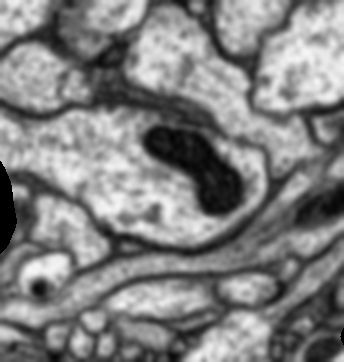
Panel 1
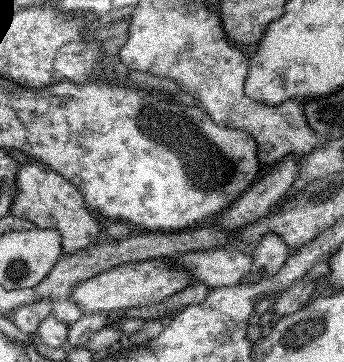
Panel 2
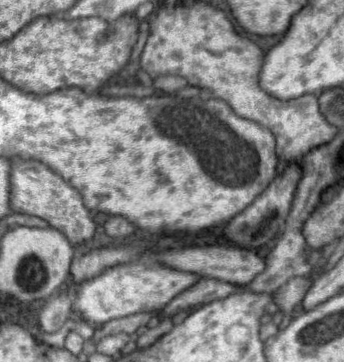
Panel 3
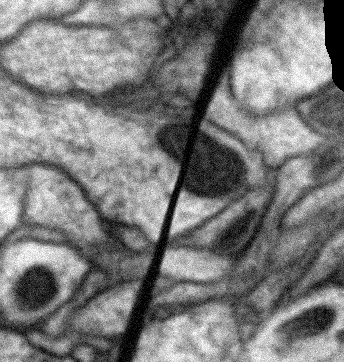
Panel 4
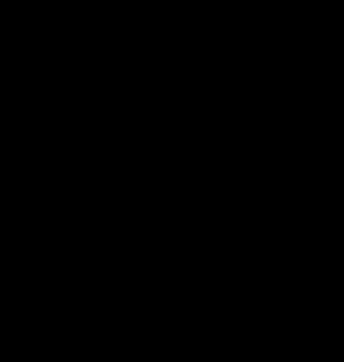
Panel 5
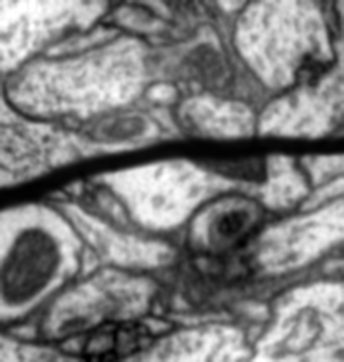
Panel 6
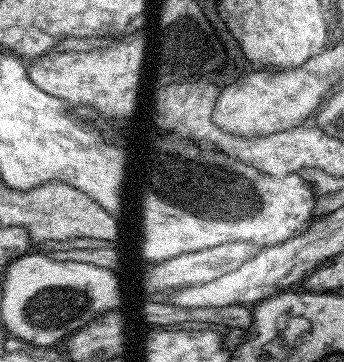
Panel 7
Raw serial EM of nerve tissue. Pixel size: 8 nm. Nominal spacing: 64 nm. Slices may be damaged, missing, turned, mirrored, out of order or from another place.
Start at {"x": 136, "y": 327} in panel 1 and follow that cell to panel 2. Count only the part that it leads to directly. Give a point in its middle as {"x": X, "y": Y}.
{"x": 130, "y": 325}

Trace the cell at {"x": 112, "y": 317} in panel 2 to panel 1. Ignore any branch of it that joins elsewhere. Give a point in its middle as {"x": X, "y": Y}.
{"x": 107, "y": 343}

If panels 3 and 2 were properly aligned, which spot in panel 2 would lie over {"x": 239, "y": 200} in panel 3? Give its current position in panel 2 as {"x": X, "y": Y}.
{"x": 215, "y": 203}

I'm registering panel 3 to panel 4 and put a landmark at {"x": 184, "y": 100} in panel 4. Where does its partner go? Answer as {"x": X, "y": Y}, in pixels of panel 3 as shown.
{"x": 175, "y": 83}

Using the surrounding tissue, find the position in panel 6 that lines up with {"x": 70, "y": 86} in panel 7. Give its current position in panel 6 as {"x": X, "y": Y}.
{"x": 48, "y": 100}

